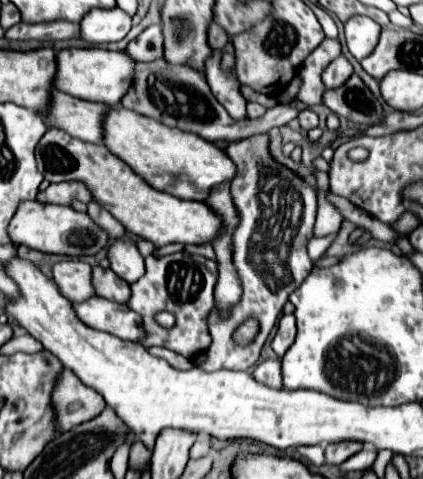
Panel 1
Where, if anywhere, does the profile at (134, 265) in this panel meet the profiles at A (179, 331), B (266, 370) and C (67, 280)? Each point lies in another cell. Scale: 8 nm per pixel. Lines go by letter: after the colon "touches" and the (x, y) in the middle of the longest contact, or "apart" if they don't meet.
A: touches (144, 272)
B: apart
C: apart

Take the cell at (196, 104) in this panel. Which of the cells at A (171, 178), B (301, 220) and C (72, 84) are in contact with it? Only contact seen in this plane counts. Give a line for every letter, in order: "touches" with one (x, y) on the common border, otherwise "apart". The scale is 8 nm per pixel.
A: touches (166, 124)
B: touches (247, 137)
C: touches (130, 84)

